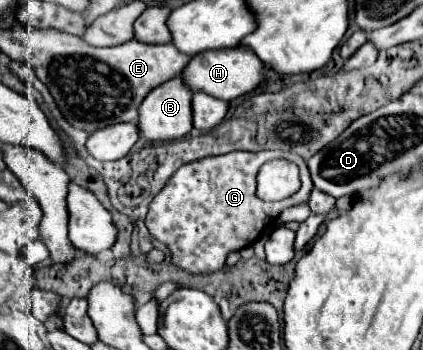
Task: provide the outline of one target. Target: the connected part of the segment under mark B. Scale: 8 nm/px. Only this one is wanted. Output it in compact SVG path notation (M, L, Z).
M179 77L155 87L155 91L151 91L151 95L147 95L147 99L143 99L143 107L139 107L137 129L139 129L141 137L149 143L175 141L175 139L185 137L193 129L191 91L189 91L189 87Z

